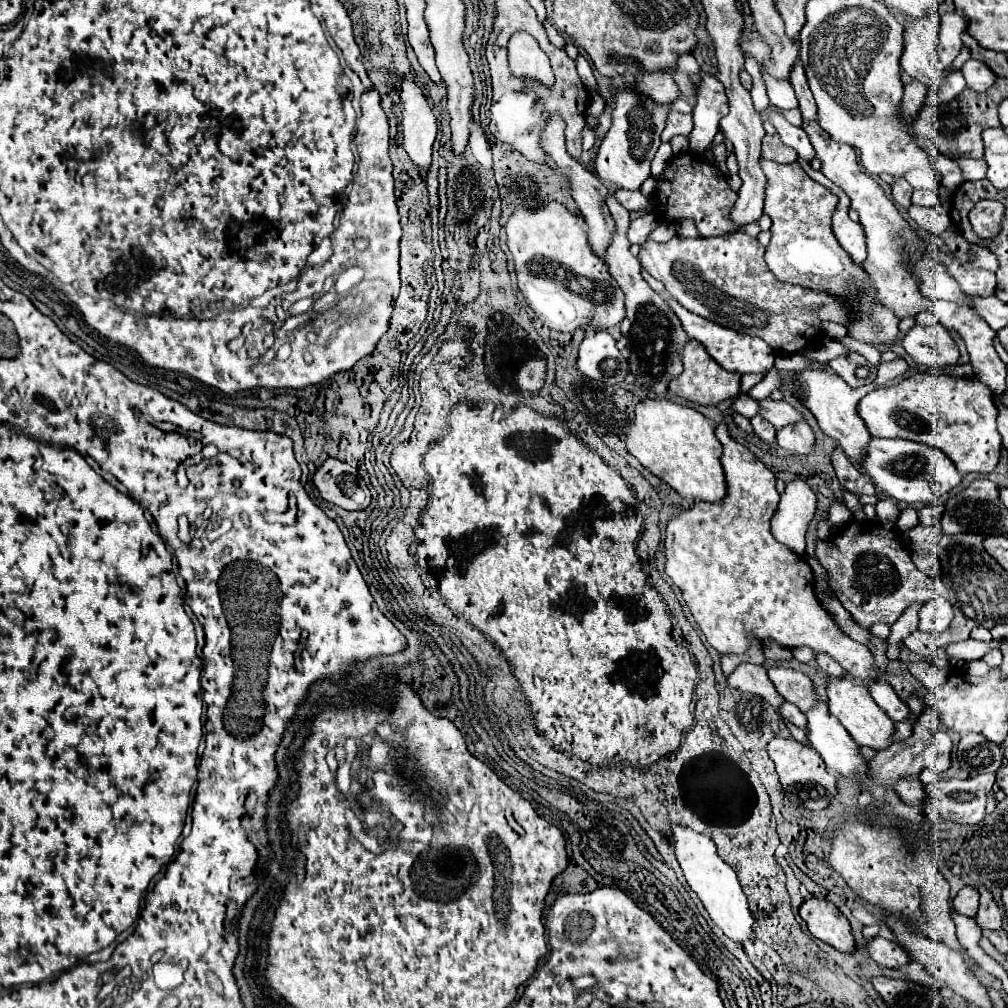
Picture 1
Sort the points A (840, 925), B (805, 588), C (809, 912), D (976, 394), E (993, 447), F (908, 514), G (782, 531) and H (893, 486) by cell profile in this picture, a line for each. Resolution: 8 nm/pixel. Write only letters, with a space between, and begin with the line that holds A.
A C
B
D E
F
G
H

